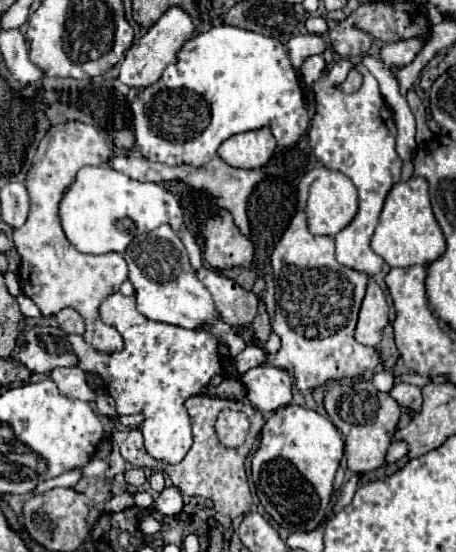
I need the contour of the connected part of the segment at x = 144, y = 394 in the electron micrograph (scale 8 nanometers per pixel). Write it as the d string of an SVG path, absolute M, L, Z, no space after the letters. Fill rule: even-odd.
M120 292L108 296L100 304L100 318L122 334L124 350L120 354L100 354L92 350L82 336L68 334L78 358L78 368L94 372L104 380L108 394L116 402L118 414L144 414L140 430L144 434L144 446L152 458L168 464L180 462L192 446L190 416L184 402L186 398L200 394L200 390L222 372L218 338L206 326L188 330L148 320L136 310L136 298L122 296Z

